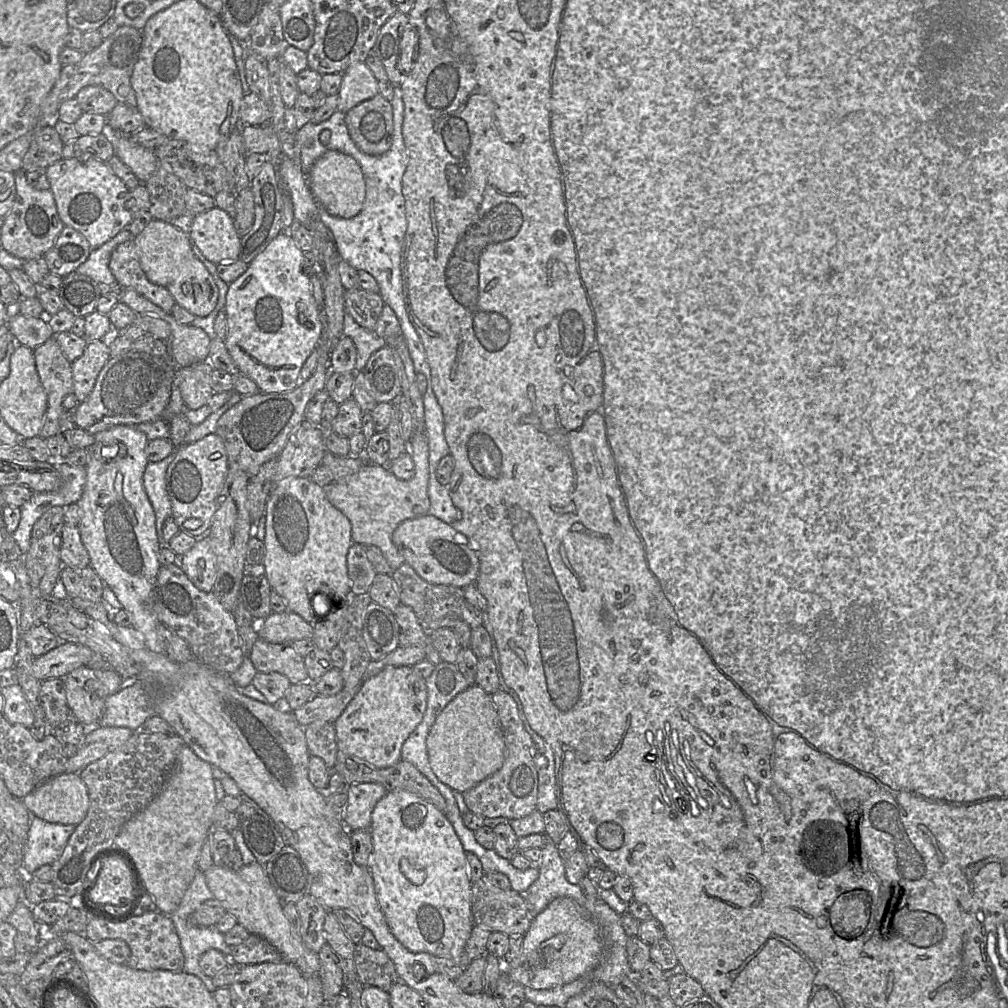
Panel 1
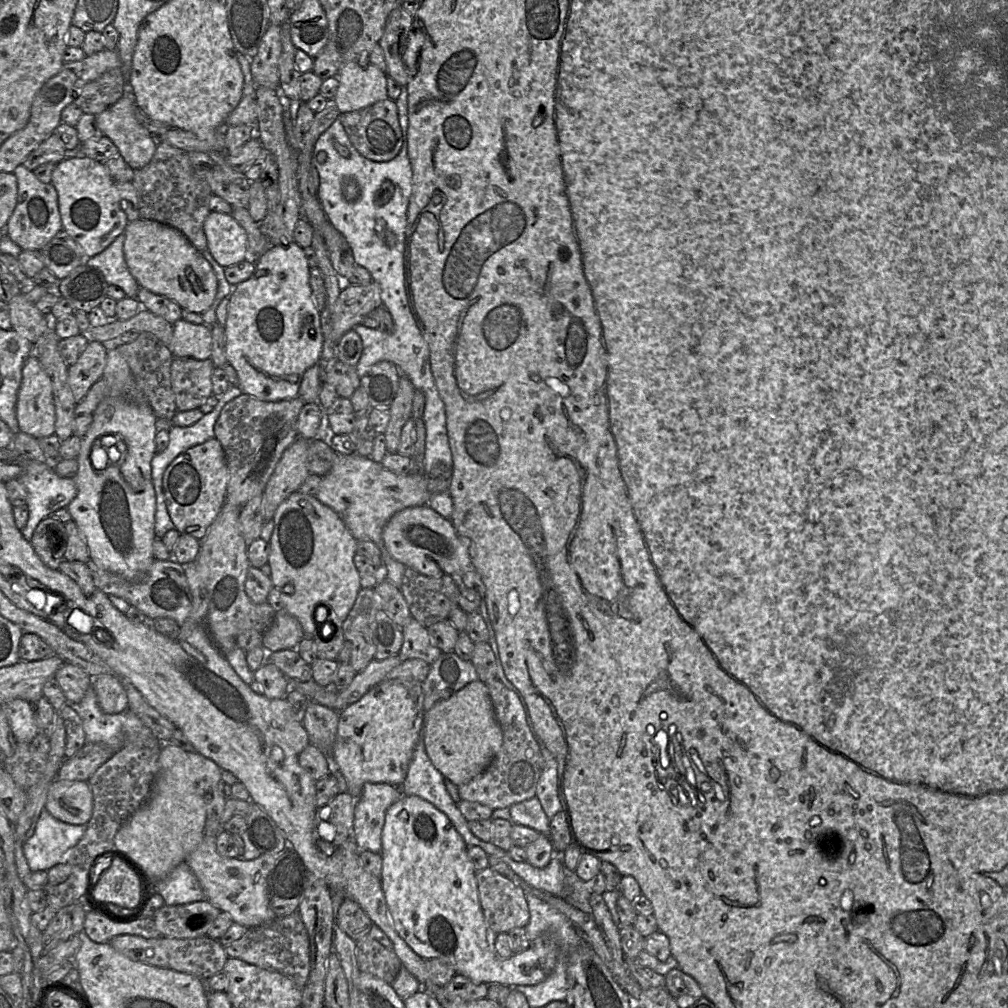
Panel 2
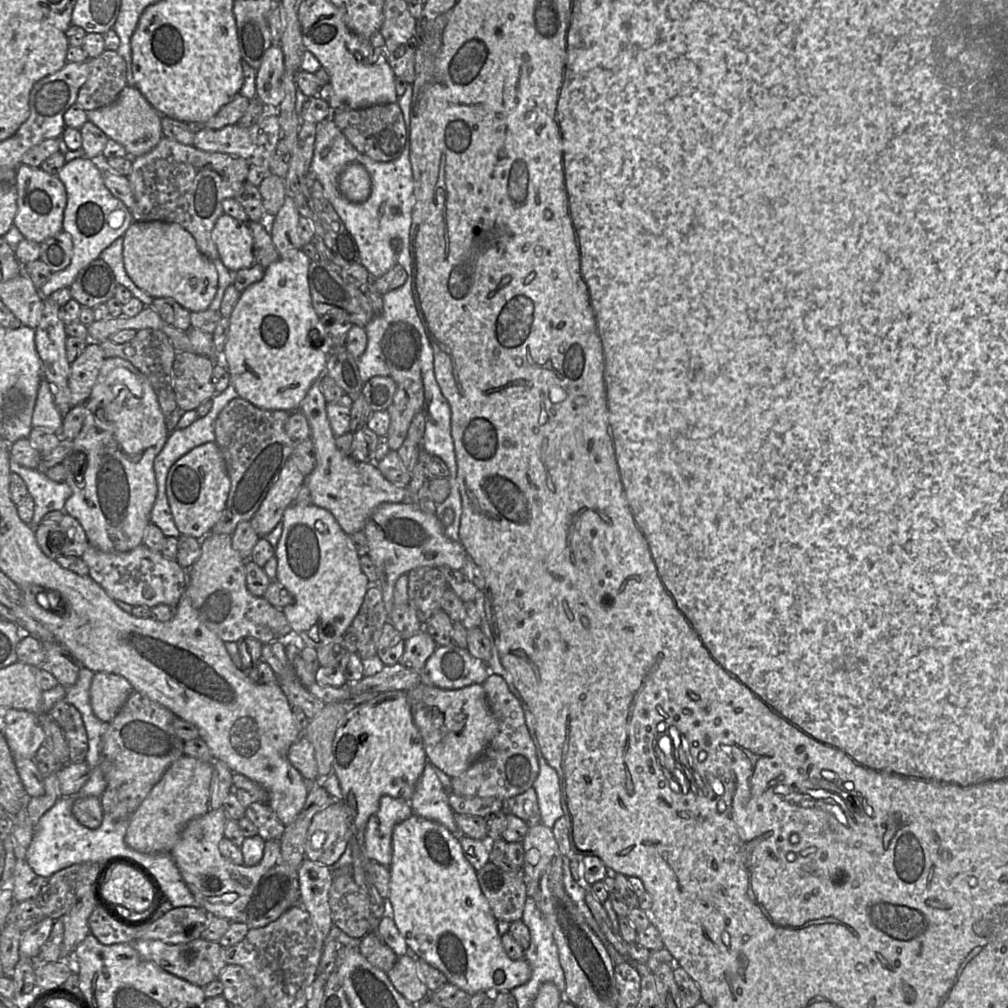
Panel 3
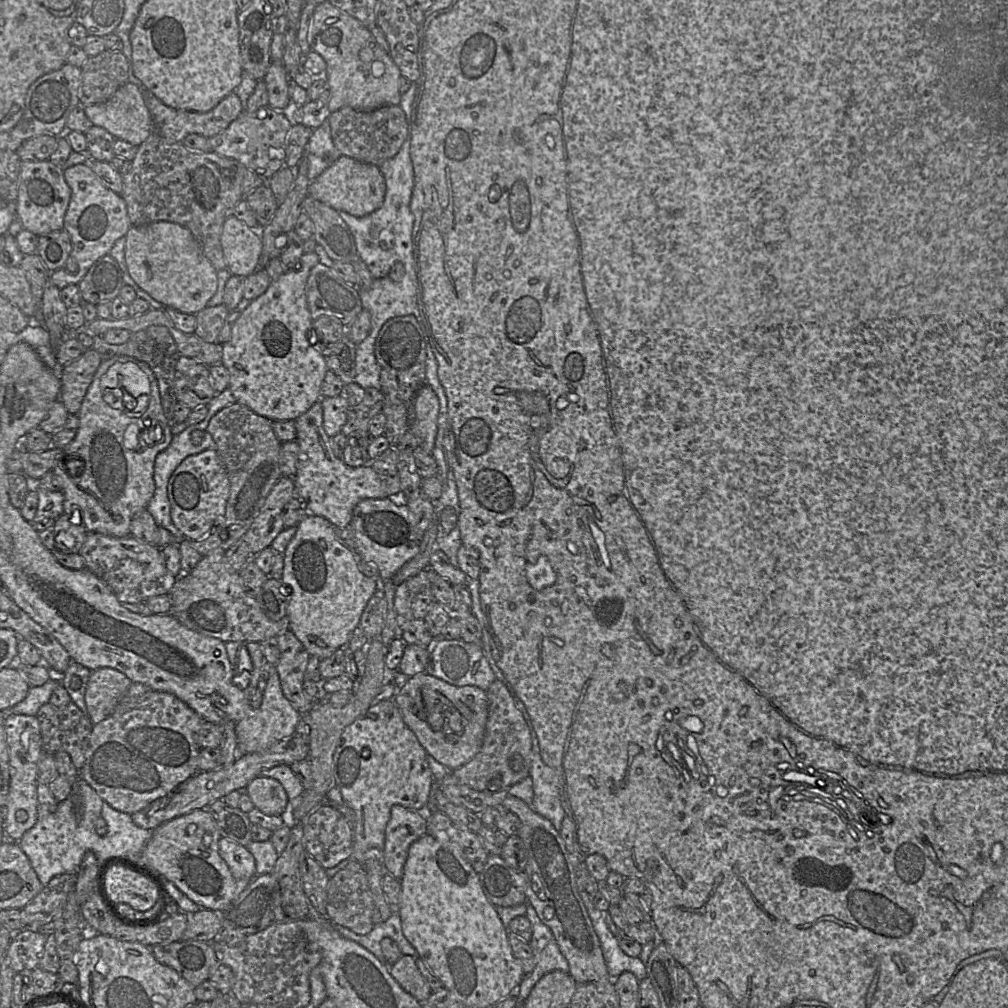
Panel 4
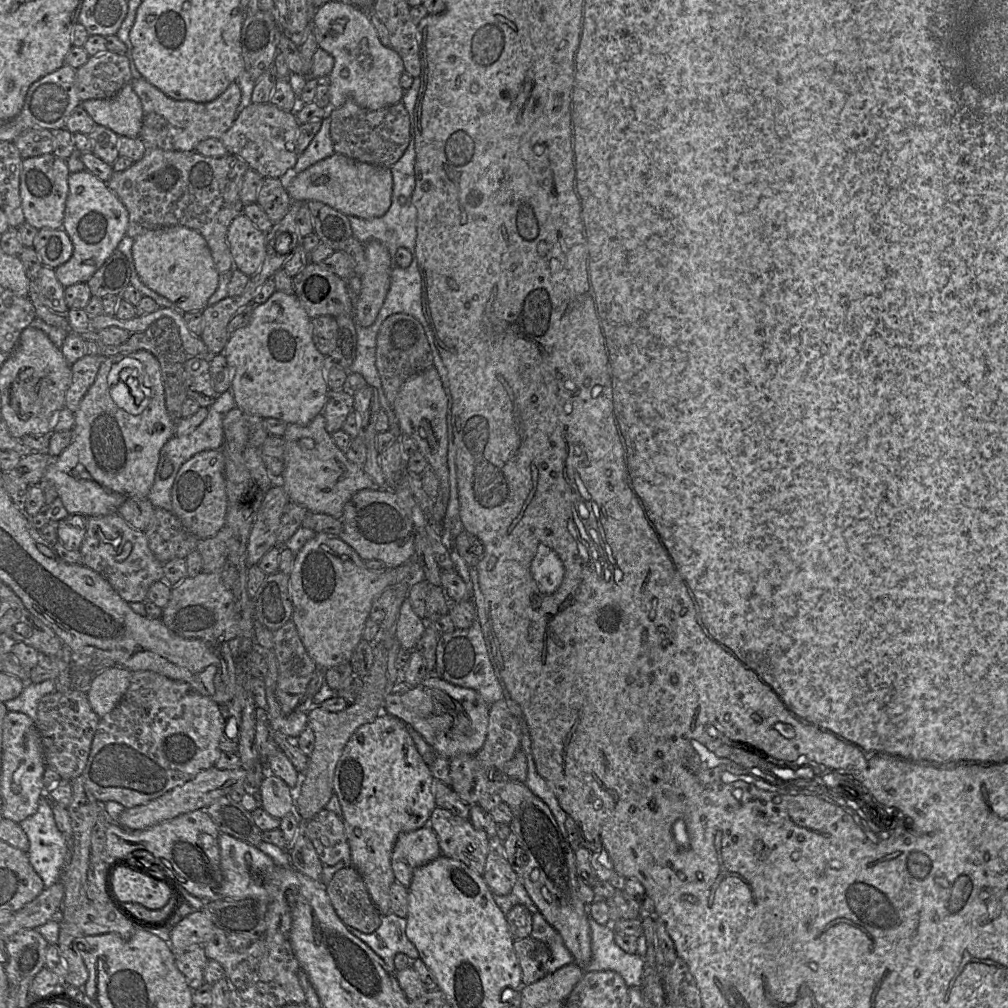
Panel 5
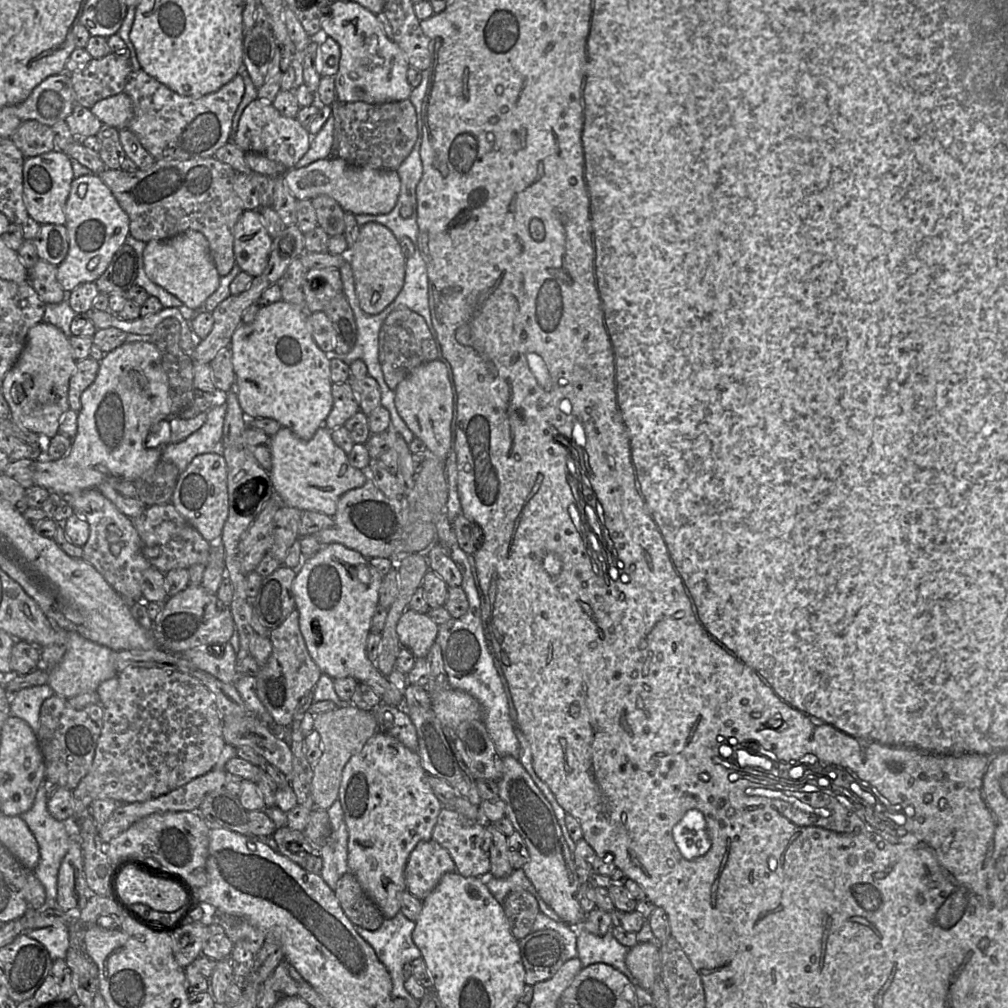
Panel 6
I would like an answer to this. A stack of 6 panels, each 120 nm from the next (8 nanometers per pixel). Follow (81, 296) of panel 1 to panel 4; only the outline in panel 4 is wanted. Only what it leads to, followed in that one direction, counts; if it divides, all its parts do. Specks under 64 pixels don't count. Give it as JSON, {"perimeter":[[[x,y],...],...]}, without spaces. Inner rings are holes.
{"perimeter":[[[108,254],[90,267],[78,287],[83,302],[98,305],[118,297],[124,285],[126,284],[116,260]]]}

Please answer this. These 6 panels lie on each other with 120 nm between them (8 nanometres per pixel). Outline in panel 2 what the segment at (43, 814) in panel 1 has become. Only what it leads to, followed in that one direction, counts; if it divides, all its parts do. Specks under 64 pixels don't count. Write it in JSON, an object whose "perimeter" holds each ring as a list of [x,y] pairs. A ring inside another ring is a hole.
{"perimeter":[[[55,779],[49,787],[45,809],[62,822],[87,824],[93,814],[93,794],[88,781]]]}

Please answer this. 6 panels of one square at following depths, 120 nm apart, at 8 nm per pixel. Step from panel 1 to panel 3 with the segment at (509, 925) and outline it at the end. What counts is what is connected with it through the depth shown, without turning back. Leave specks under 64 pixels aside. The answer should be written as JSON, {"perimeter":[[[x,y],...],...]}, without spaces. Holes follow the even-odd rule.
{"perimeter":[[[488,862],[476,872],[480,888],[497,921],[505,921],[511,924],[517,920],[522,920],[525,902],[528,897],[523,872],[521,870],[504,871],[491,862]]]}

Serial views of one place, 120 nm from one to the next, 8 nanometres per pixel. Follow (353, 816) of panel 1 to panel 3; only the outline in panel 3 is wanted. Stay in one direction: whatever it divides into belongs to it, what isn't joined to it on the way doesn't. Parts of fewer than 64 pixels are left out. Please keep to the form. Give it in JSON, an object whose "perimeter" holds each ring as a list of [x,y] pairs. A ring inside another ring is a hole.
{"perimeter":[[[384,795],[364,832],[364,856],[389,867],[392,860],[392,832],[400,822],[413,815],[409,802]]]}

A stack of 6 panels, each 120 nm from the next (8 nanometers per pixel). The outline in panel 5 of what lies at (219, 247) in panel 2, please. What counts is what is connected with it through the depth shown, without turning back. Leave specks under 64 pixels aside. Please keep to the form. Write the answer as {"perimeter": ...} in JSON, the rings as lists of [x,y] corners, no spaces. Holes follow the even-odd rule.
{"perimeter":[[[243,213],[233,219],[227,232],[233,267],[249,277],[259,270],[266,255],[265,234]]]}

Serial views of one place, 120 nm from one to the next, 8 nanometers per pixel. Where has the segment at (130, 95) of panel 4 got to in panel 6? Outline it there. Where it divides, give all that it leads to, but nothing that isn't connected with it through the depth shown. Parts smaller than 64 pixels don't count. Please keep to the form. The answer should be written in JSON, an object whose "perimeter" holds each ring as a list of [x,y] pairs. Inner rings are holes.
{"perimeter":[[[125,92],[98,101],[90,110],[103,124],[118,130],[127,129],[133,117],[132,101]]]}

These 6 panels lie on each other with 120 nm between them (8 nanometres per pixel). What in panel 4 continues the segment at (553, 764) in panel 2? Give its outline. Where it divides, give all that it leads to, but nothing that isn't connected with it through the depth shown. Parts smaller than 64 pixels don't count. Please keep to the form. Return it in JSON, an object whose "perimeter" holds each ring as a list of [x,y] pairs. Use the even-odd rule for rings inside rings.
{"perimeter":[[[535,730],[530,732],[532,739],[530,777],[534,791],[532,808],[551,821],[559,832],[566,816],[561,802],[560,780],[555,771],[543,762]]]}

